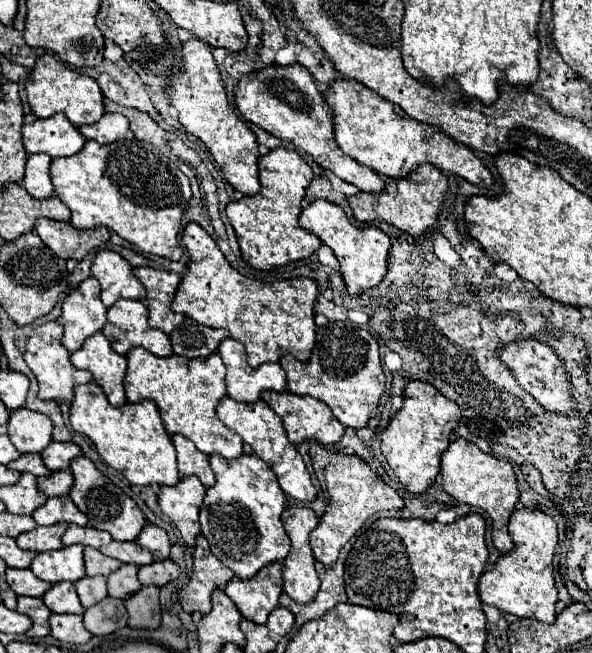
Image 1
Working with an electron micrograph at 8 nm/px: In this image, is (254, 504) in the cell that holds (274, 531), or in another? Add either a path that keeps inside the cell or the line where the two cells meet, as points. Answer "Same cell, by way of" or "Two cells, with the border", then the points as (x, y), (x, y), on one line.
Same cell, by way of (263, 517)

